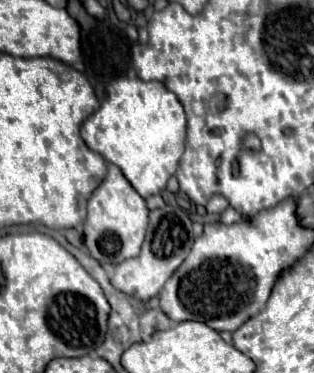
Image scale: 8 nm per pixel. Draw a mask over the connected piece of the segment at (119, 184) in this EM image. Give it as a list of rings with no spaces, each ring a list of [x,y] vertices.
[[[108,164],[108,174],[88,200],[88,216],[84,222],[84,244],[94,260],[116,266],[140,254],[148,226],[148,208],[142,196],[130,186],[118,166]]]

